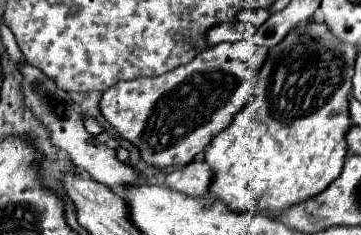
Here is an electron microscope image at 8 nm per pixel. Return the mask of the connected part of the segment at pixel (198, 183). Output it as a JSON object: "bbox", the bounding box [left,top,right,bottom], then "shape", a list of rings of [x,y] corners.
{"bbox":[166,162,212,196],"shape":[[[190,162],[166,176],[166,186],[188,196],[206,196],[212,180],[212,170],[204,162]]]}

